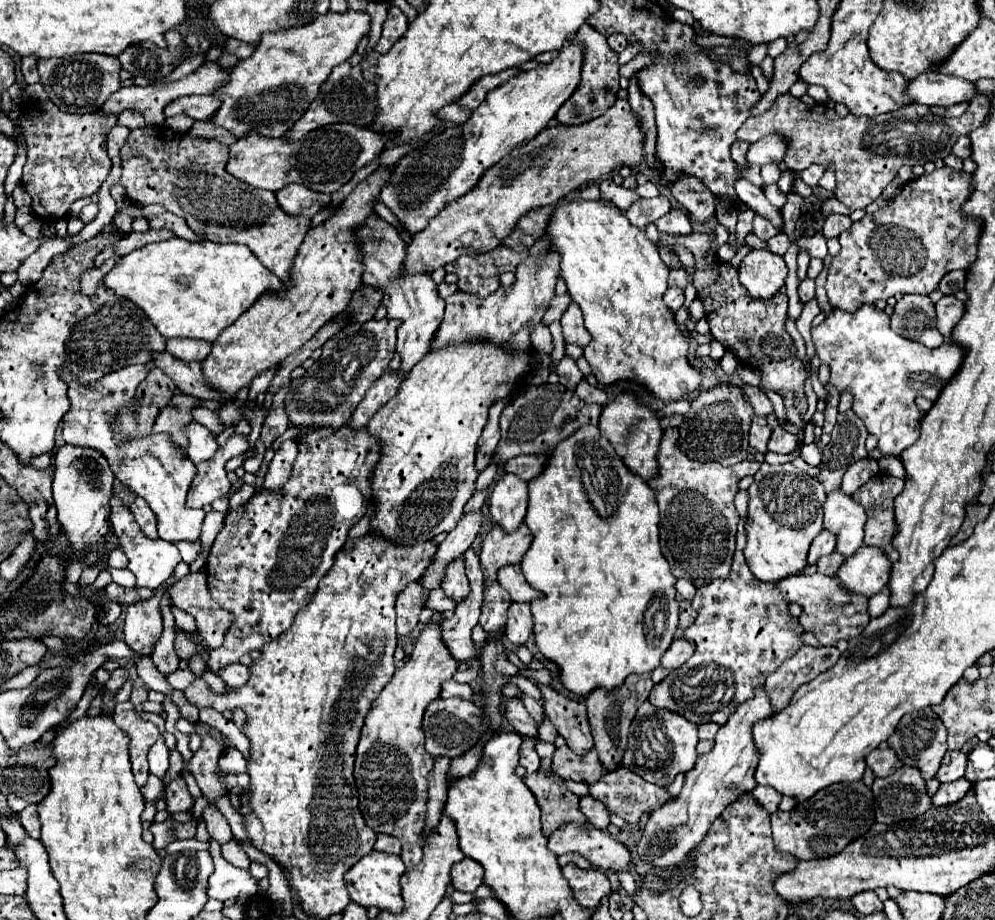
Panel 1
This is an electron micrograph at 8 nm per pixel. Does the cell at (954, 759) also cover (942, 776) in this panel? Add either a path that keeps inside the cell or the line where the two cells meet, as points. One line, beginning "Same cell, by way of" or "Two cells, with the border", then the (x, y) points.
Same cell, by way of (948, 778)

